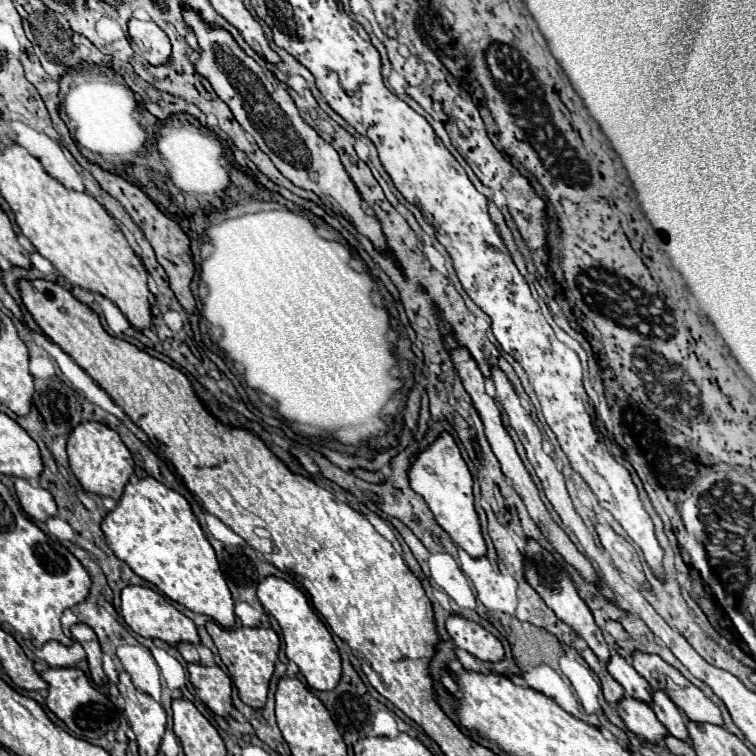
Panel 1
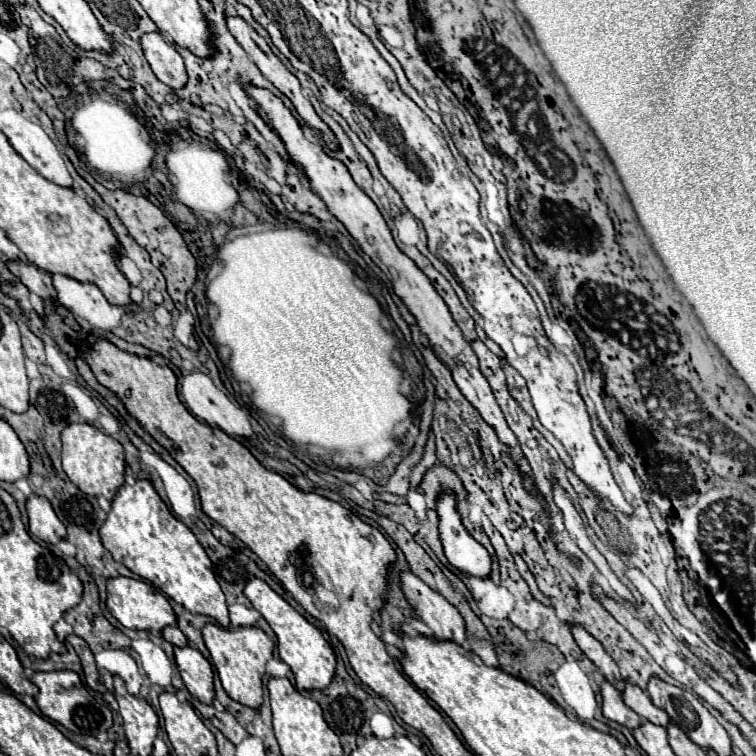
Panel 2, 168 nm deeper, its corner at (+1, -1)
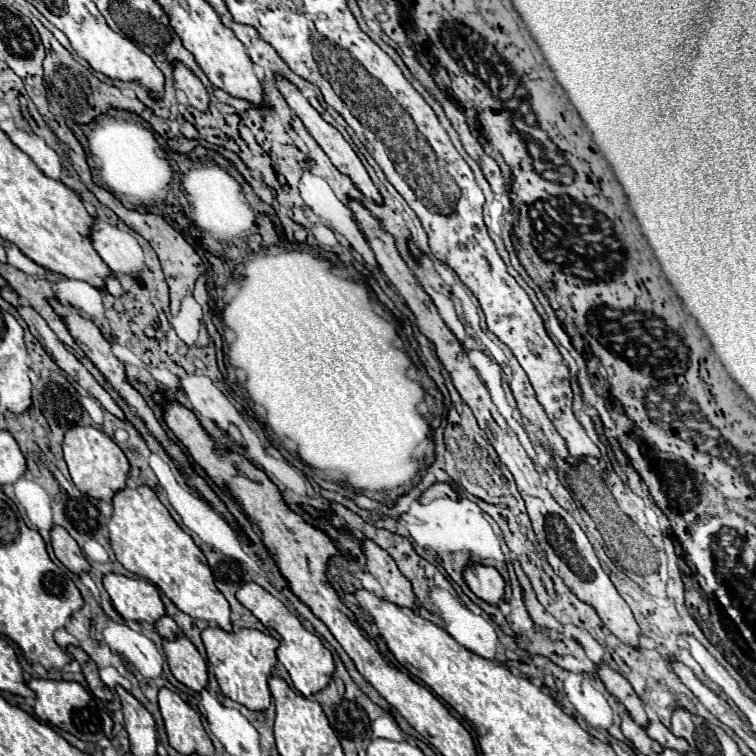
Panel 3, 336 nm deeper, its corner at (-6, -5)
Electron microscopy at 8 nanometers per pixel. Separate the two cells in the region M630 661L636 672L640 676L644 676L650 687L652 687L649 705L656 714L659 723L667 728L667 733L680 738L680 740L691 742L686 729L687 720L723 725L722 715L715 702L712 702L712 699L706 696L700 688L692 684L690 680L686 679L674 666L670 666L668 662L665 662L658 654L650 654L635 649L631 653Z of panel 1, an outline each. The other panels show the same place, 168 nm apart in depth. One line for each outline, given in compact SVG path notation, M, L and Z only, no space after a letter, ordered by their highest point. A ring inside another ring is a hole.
M635 649L631 653L630 661L636 672L646 678L652 689L662 690L669 696L670 700L685 714L685 719L699 723L709 722L720 726L723 725L722 715L715 702L712 702L712 699L706 696L700 688L692 684L690 680L686 679L674 666L670 666L668 662L665 662L658 654L650 654Z
M652 689L649 705L656 714L659 723L667 728L667 733L680 738L680 740L691 742L686 729L687 719L685 719L685 714L670 700L666 693L662 690Z

